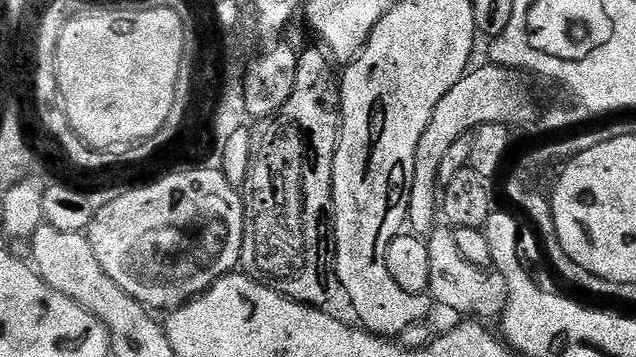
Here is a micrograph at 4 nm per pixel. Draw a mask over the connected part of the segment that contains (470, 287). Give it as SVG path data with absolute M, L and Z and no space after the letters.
M436 228L426 238L426 243L431 256L429 293L438 304L440 301L445 308L452 309L455 313L463 313L459 315L466 315L471 319L502 318L503 309L507 306L507 288L505 279L499 272L469 263L469 259L465 259L465 255L457 251L457 239L450 228Z

